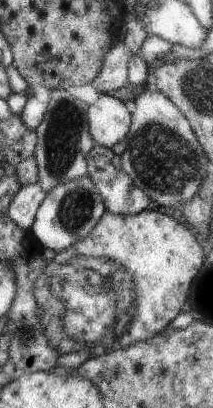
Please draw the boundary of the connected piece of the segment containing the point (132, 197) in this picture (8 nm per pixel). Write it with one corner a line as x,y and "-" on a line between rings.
94,144
86,154
86,161
87,174
110,213
137,214
148,207
149,197
122,171
120,158
110,148

